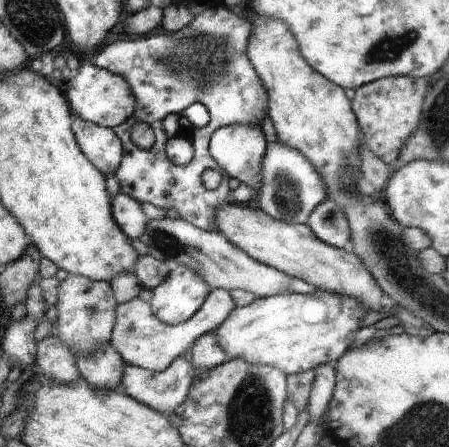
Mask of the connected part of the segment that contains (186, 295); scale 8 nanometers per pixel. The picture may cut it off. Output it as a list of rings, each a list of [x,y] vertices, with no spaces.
[[[176,265],[152,291],[151,310],[161,322],[173,326],[189,320],[203,306],[211,288],[199,272]]]

